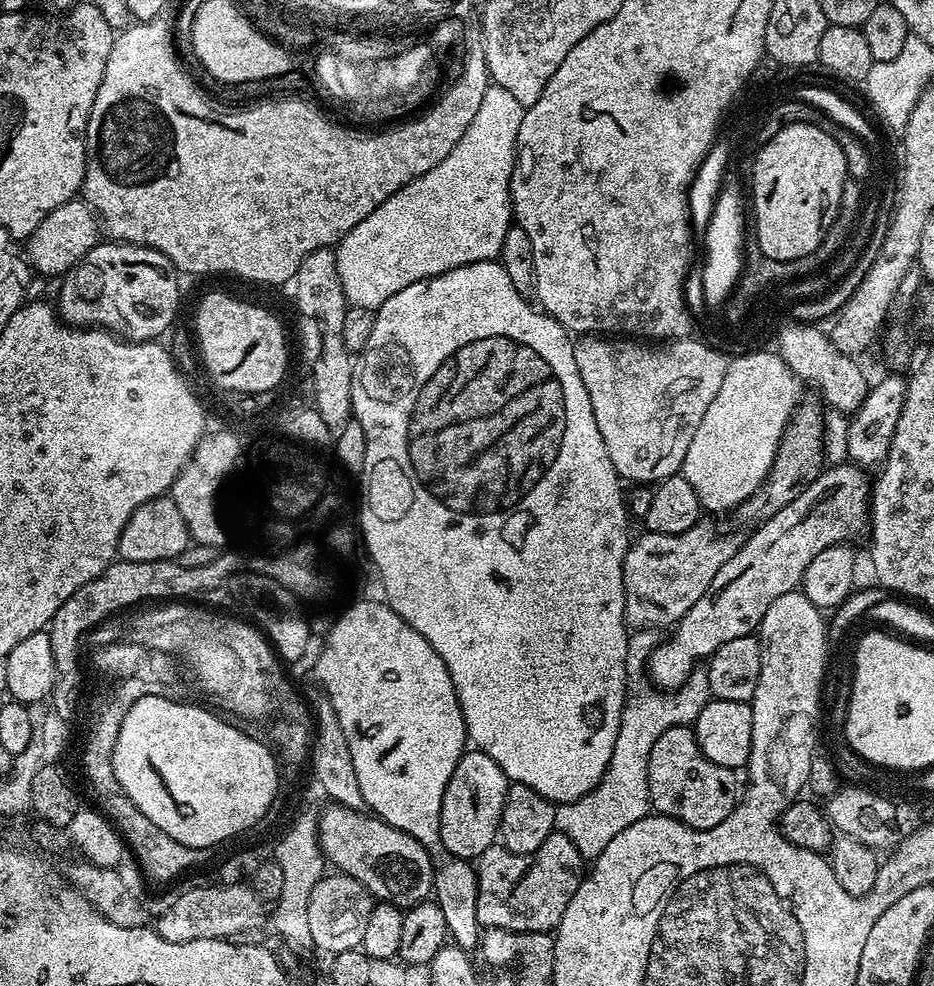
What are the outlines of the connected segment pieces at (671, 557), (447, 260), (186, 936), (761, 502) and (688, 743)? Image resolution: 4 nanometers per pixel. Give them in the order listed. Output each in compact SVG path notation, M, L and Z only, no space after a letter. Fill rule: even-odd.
M701 518L690 530L682 534L658 534L645 531L631 541L628 553L624 556L624 623L632 630L661 630L671 629L679 624L680 619L706 594L710 582L714 582L714 574L734 558L736 551L740 549L741 537L723 536L708 518Z
M489 83L486 95L482 98L482 106L478 106L478 114L474 114L474 122L470 122L470 126L466 126L466 134L462 134L462 138L458 138L458 146L454 146L454 150L450 150L450 154L446 154L446 158L442 158L442 162L438 162L438 166L434 166L434 170L426 170L426 174L414 178L406 186L402 186L402 190L390 194L390 198L386 198L386 202L382 202L382 206L378 206L370 214L366 214L366 218L362 218L362 222L358 222L358 226L354 226L354 230L350 230L350 234L346 234L340 239L340 243L334 248L338 262L338 276L342 282L344 297L347 298L351 307L373 310L381 308L386 302L386 298L394 298L394 294L398 294L398 290L406 290L406 286L410 286L414 282L441 276L458 266L496 260L499 257L502 242L506 242L508 229L514 224L512 169L516 167L516 139L518 138L518 126L522 126L524 110L522 102L518 102L518 98L513 98L510 90L502 90L502 86Z
M219 882L205 888L188 888L154 923L154 930L166 942L194 942L202 938L223 940L240 938L243 932L256 928L266 920L265 901L257 898L251 887L244 884L226 885Z
M801 399L788 419L788 425L784 428L784 433L780 439L780 446L776 451L776 458L764 481L754 490L754 494L749 500L743 500L734 509L736 520L740 524L752 524L759 526L765 524L770 517L778 514L782 506L790 506L798 494L810 486L819 478L820 473L826 467L824 461L824 412L826 408L819 399Z
M691 727L666 730L666 734L662 734L658 742L654 742L648 766L649 798L656 796L652 808L659 815L678 820L691 828L713 828L736 809L737 773L733 769L710 762L710 758L702 754L695 731Z

